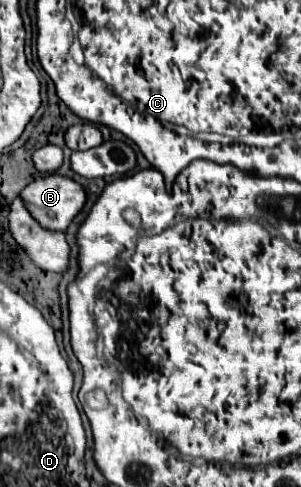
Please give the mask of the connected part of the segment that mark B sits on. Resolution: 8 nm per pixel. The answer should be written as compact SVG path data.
M47 175L29 183L21 199L41 227L65 231L87 203L87 191L71 177Z

